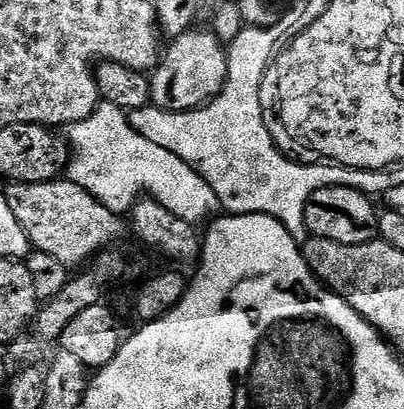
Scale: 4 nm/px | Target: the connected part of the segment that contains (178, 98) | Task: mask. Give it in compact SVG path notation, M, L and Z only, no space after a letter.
M210 30L198 31L185 32L183 36L173 37L169 41L170 49L167 52L165 49L164 55L159 59L149 77L150 99L153 107L162 108L165 112L192 112L196 108L209 104L215 96L222 93L222 88L226 85L227 49Z

